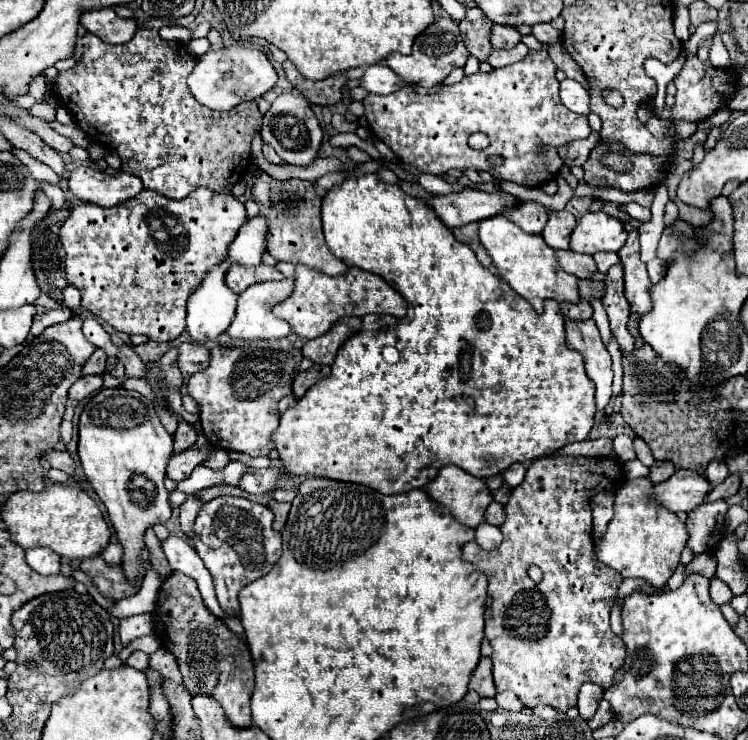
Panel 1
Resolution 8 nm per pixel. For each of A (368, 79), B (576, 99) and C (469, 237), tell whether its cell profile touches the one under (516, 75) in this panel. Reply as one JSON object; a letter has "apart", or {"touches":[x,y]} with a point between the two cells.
{"A":{"touches":[386,94]},"B":{"touches":[565,105]},"C":"apart"}

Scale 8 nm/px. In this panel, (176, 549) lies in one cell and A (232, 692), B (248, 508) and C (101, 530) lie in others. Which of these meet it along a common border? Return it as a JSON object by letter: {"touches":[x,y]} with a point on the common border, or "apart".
{"A":{"touches":[199,592]},"B":{"touches":[208,572]},"C":"apart"}

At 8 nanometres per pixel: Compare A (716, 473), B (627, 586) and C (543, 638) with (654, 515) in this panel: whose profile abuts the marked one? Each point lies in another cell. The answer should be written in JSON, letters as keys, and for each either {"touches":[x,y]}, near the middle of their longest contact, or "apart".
{"A":"apart","B":{"touches":[634,578]},"C":{"touches":[603,563]}}

